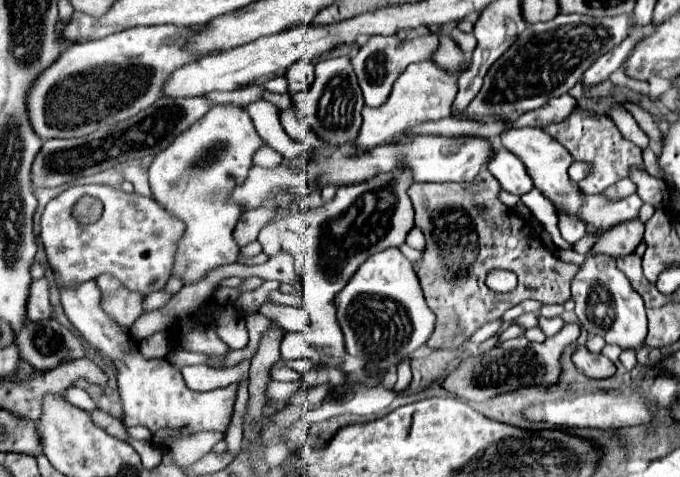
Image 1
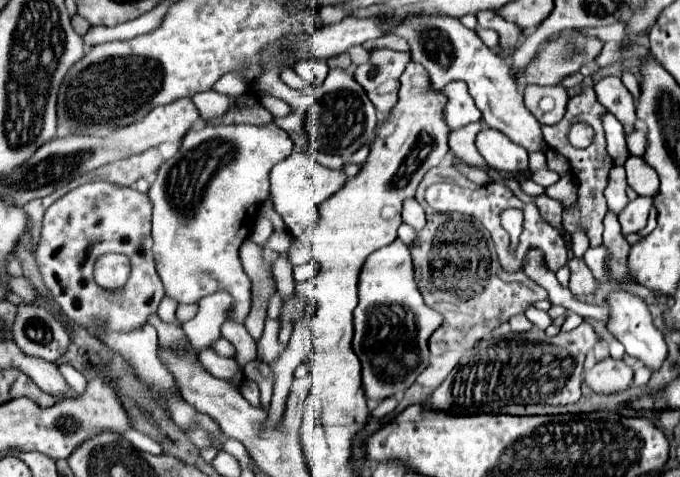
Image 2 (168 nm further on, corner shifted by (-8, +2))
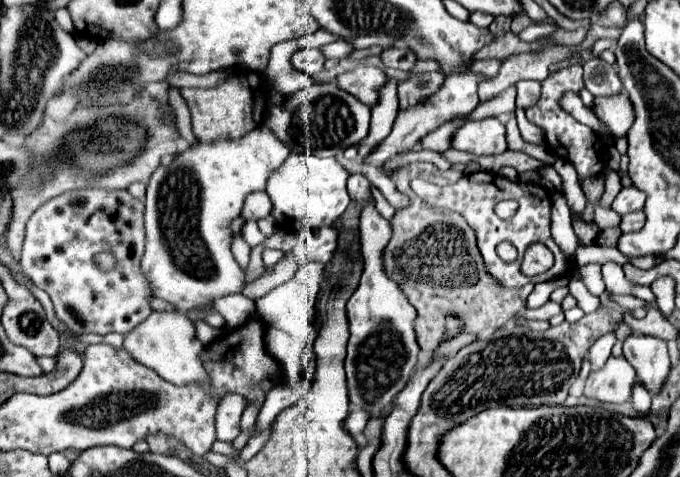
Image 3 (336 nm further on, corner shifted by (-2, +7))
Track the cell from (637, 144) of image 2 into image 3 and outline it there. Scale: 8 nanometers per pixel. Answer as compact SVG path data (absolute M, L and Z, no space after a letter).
M617 94L609 98L595 98L595 112L597 116L611 128L615 138L627 136L633 124L633 106L627 94Z

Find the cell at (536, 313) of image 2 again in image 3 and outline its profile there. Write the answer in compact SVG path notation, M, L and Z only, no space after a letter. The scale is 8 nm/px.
M543 282L543 284L535 284L535 290L529 294L527 300L527 308L539 308L549 300L549 294L557 288L557 284L551 282Z

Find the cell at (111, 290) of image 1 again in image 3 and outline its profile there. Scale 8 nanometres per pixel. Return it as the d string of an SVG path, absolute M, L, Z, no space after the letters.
M101 252L95 256L95 264L99 270L113 270L117 266L117 258L111 252Z

